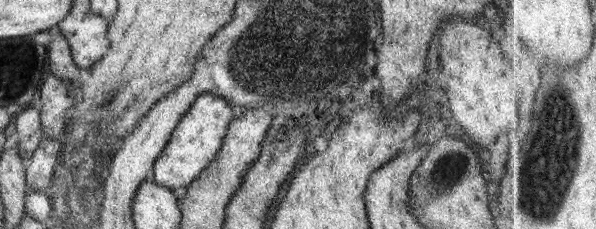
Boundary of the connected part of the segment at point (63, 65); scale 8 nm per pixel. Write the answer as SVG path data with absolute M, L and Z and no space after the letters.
M61 32L52 35L52 42L48 43L48 56L50 56L49 69L54 76L72 81L74 78L78 80L80 68L74 62L68 41Z

